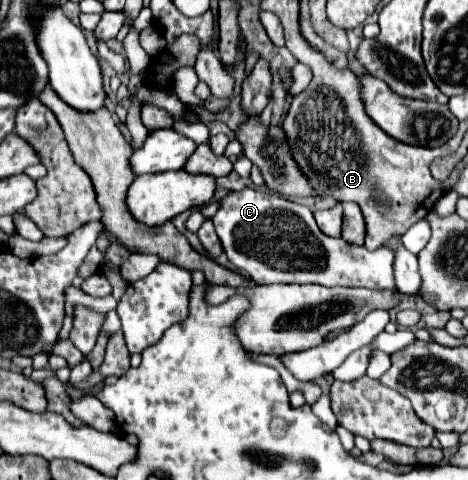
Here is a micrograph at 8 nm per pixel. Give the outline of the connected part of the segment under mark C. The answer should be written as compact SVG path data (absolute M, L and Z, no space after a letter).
M261 190L229 192L219 212L211 218L227 258L257 284L321 284L371 290L397 290L393 278L395 252L381 246L369 252L365 246L347 244L343 238L325 236L311 210Z

